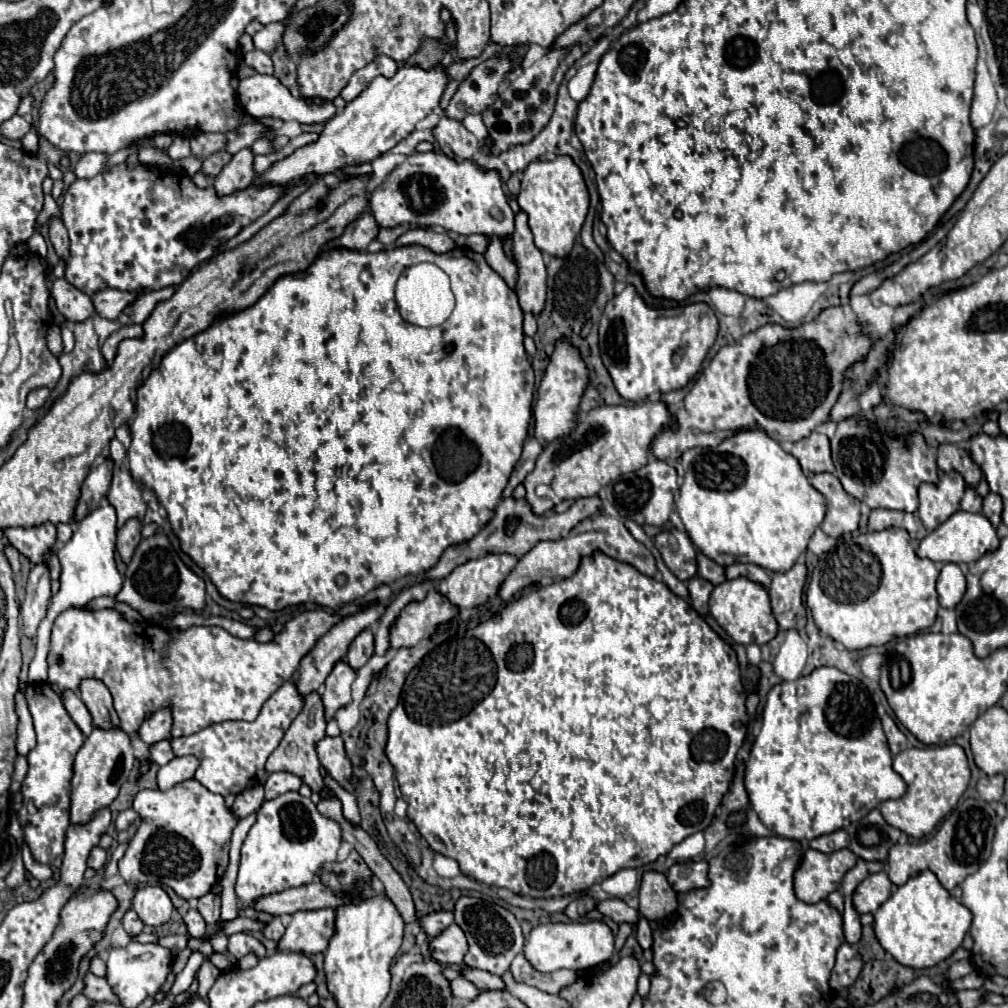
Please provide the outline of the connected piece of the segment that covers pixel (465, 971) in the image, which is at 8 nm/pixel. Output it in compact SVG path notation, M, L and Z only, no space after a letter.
M462 964L462 976L466 980L470 980L480 990L504 990L502 978L500 976L494 976L494 974L488 974L484 970L472 970L470 966Z

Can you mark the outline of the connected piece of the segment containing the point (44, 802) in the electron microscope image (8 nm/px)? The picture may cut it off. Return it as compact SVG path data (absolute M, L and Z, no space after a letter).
M28 684L26 688L28 708L36 728L36 748L30 750L28 758L28 774L22 782L22 808L18 812L20 826L24 828L24 838L32 850L32 856L38 864L52 864L58 856L64 854L64 834L70 826L68 822L68 806L70 806L70 780L72 780L72 758L76 750L84 744L84 734L80 728L68 718L60 696L46 684Z

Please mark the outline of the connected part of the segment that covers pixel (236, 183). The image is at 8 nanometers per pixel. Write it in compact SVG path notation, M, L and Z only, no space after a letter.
M248 146L232 156L232 160L214 178L214 186L218 194L232 194L240 188L246 188L254 180L254 174L254 154Z

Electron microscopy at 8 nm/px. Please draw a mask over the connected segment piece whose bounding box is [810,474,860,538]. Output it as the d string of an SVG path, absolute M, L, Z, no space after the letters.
M816 474L810 482L826 498L826 518L822 522L822 530L832 538L854 532L860 520L860 500L846 494L834 474Z

